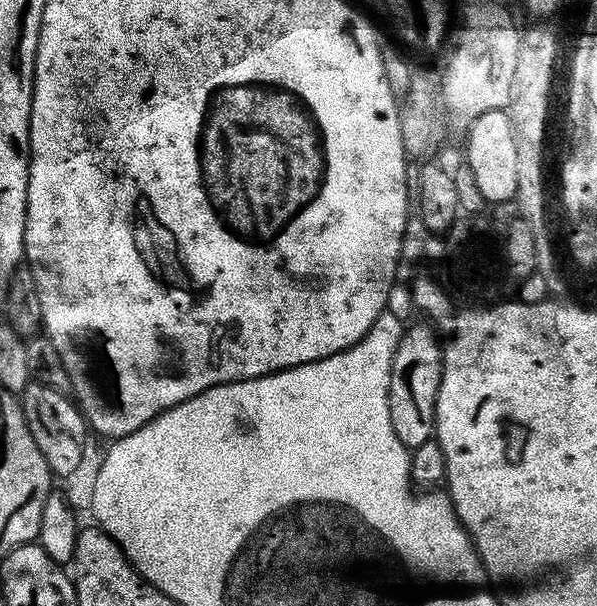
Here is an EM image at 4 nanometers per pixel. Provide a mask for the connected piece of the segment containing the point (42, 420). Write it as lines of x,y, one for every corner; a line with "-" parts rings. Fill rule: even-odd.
35,380
20,394
20,400
28,431
32,431
32,439
36,439
36,447
40,447
40,455
44,455
44,463
48,463
51,474
55,478
72,476
86,457
86,416
67,394

